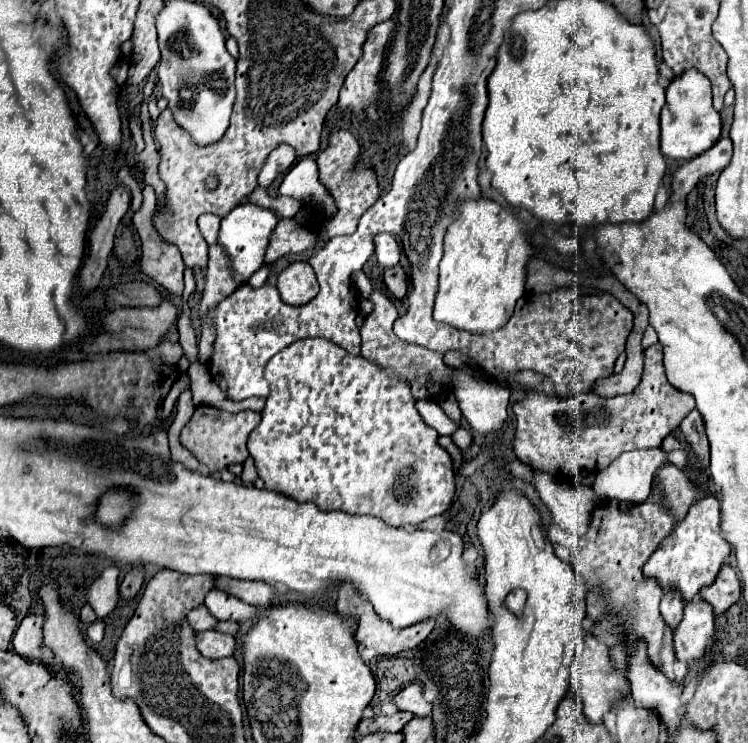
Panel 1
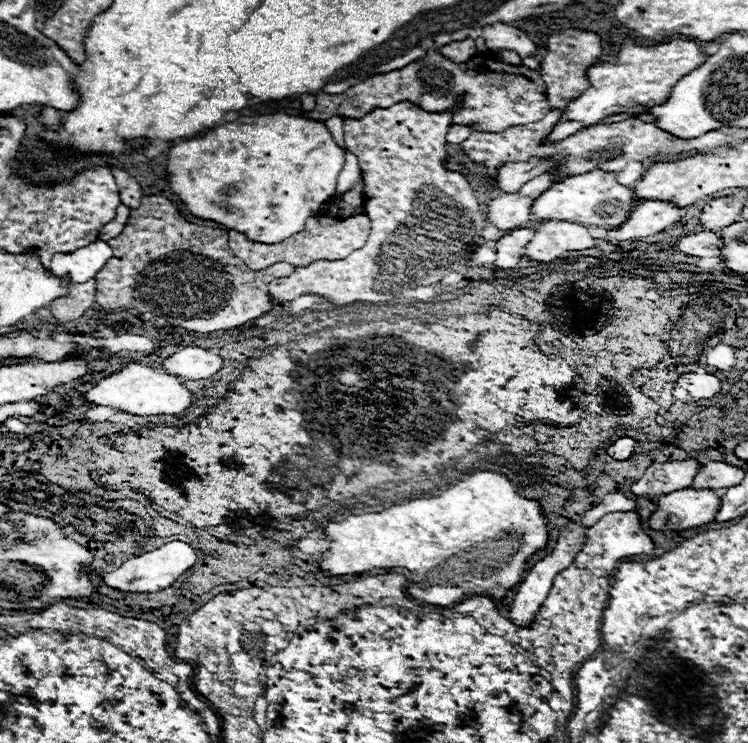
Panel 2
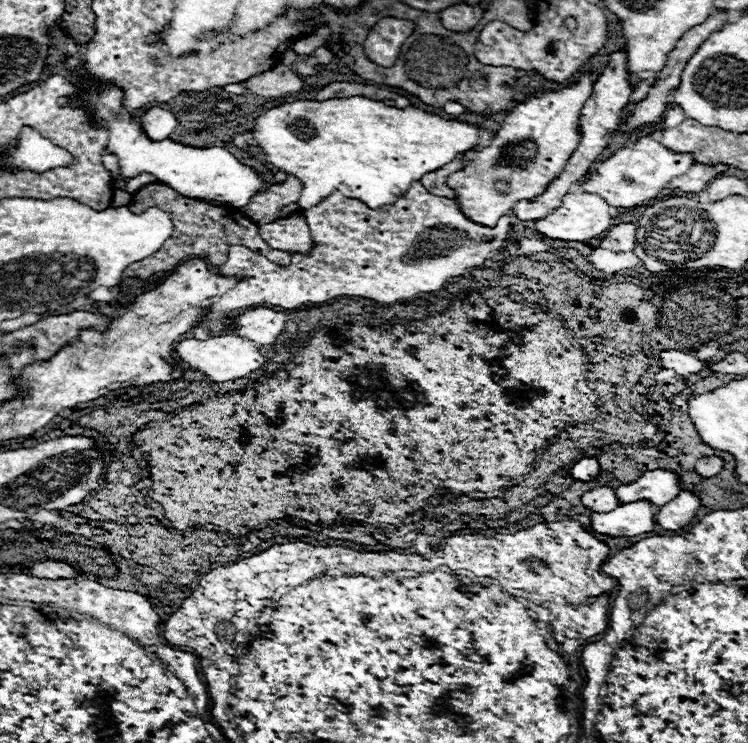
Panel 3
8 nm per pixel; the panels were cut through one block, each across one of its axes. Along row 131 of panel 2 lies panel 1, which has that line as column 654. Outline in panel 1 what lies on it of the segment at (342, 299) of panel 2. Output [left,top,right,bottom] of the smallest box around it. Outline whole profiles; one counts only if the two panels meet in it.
[512,344,696,479]

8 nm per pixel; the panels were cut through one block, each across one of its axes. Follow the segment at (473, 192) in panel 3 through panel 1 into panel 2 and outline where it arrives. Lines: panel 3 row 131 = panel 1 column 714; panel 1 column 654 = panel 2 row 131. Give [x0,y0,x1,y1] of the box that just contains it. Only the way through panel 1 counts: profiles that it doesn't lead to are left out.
[544,38,706,144]

